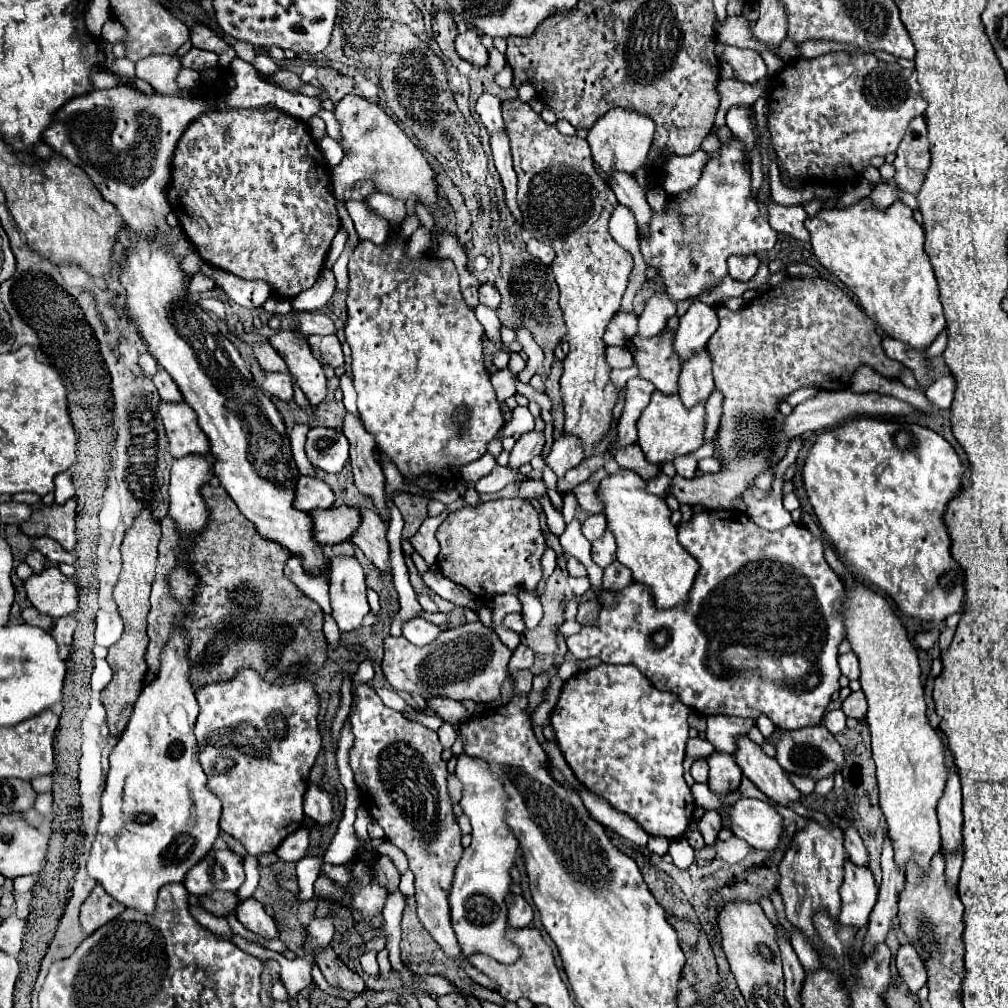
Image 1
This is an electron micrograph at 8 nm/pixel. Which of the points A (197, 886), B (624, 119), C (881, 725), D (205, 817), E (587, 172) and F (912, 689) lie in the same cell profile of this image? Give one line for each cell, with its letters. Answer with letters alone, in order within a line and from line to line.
A
B
C F
D
E

